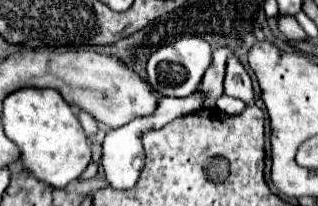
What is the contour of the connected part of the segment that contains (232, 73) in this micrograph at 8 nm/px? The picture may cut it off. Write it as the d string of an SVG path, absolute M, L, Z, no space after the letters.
M233 55L227 61L227 73L225 73L225 95L237 97L245 103L253 103L253 85L251 77L241 65L241 61Z

